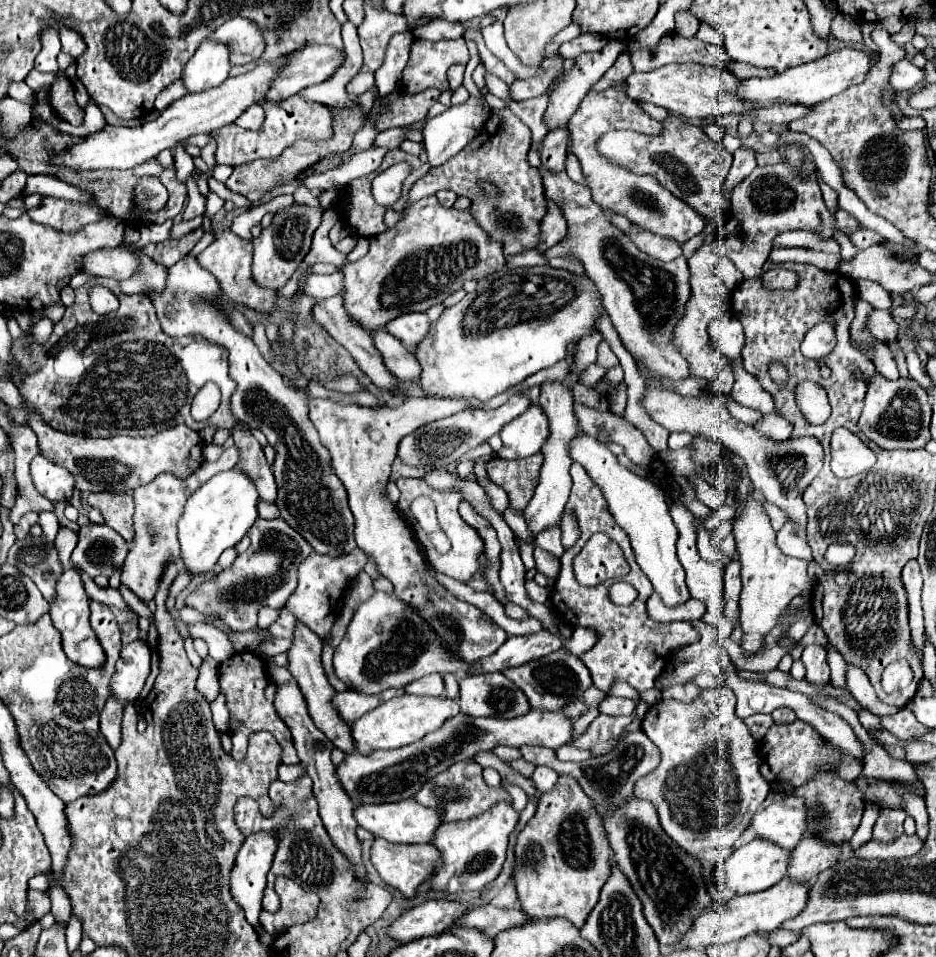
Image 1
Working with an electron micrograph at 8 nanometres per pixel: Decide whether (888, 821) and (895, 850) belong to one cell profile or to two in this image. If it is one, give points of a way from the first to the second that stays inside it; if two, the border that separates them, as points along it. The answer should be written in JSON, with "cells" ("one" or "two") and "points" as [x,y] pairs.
{"cells":"two","points":[[872,838],[876,839],[878,842],[893,842],[897,837],[900,837],[902,834],[904,834]]}

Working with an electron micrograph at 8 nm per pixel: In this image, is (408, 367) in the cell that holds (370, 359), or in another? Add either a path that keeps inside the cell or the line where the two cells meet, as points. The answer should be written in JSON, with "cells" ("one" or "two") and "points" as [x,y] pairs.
{"cells":"two","points":[[370,332],[373,345],[381,354],[383,365],[385,365],[393,377],[398,379],[398,382]]}

